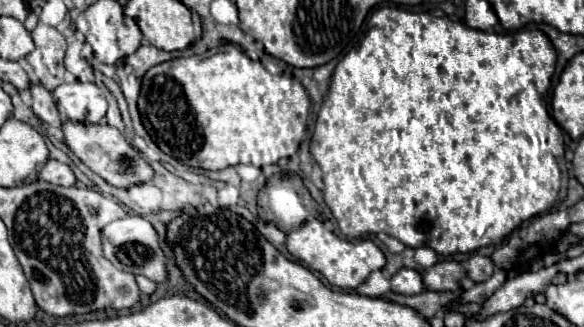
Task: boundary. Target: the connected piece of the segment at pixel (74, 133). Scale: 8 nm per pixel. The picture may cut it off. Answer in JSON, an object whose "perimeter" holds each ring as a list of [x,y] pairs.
{"perimeter":[[[72,120],[62,122],[62,132],[64,132],[64,142],[66,146],[98,176],[102,176],[106,182],[118,188],[128,188],[132,184],[142,184],[152,178],[152,168],[150,164],[140,158],[140,154],[126,144],[124,136],[108,126],[108,124],[74,124]]]}

